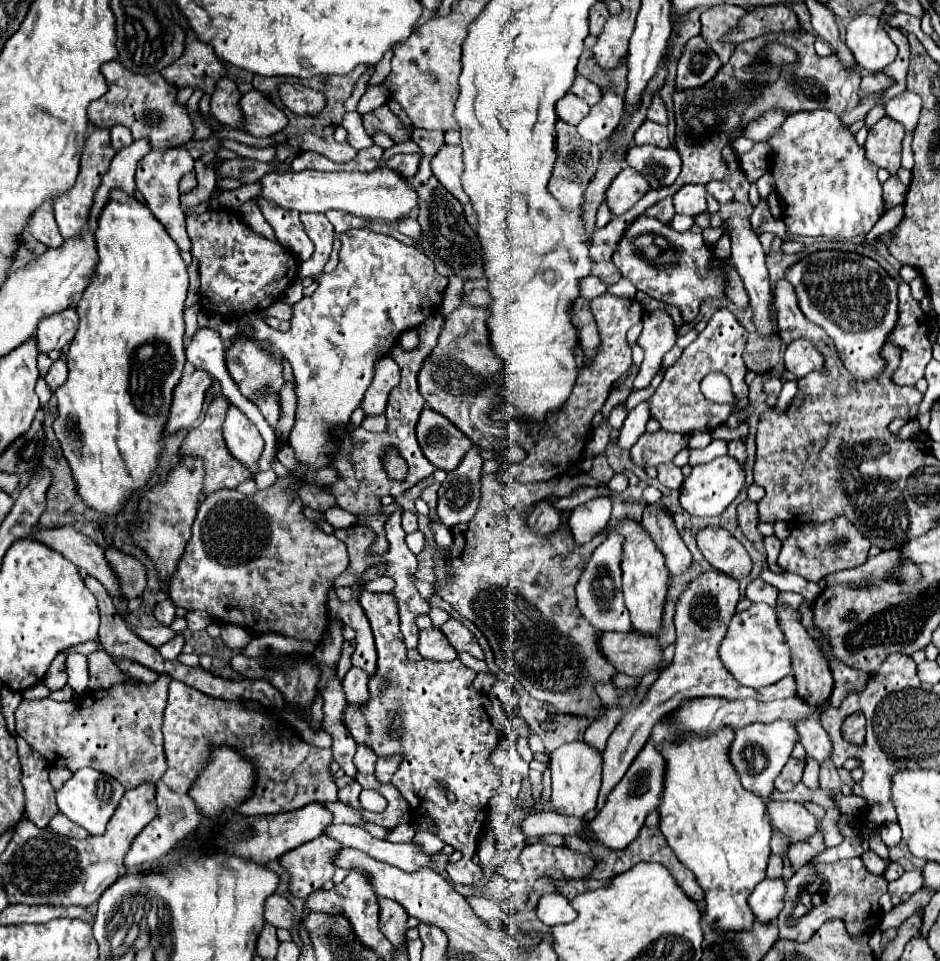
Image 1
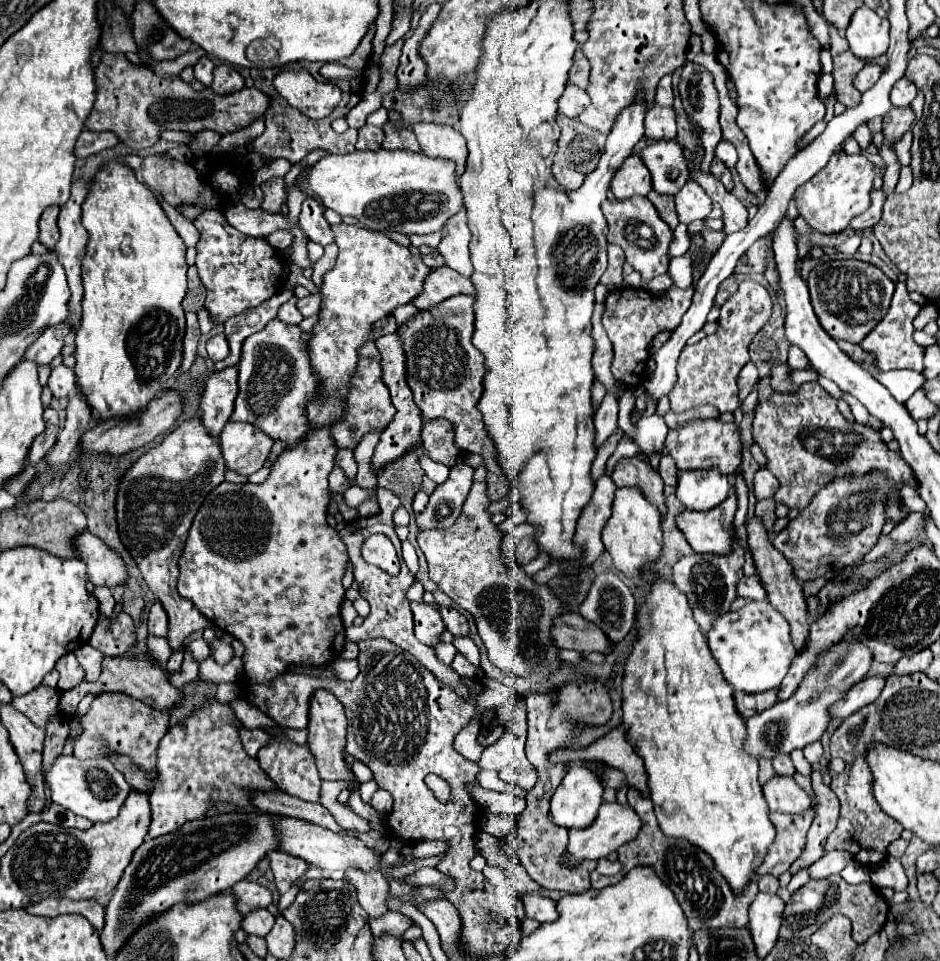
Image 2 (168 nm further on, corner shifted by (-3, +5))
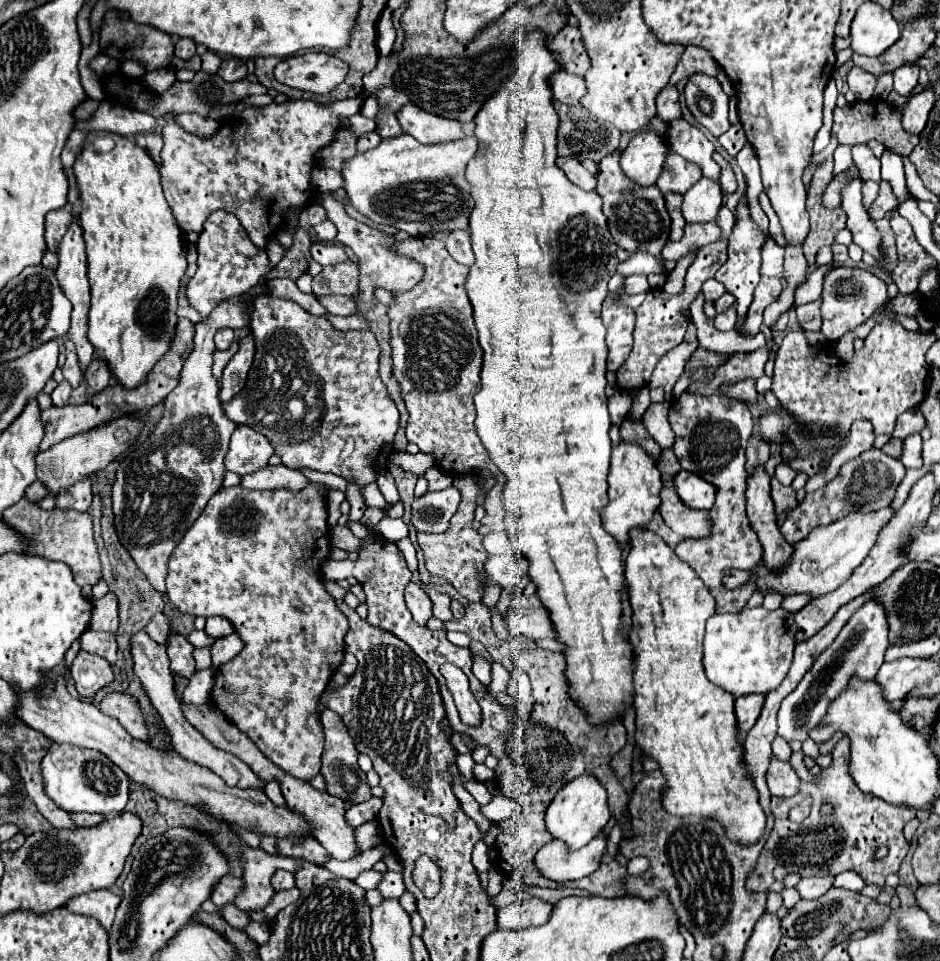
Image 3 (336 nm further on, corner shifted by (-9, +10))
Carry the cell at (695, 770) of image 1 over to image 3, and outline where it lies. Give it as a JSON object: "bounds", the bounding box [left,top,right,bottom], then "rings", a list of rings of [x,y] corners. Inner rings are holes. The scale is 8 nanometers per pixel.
{"bounds":[626,529,766,845],"rings":[[[650,529],[630,533],[626,581],[632,607],[630,641],[636,655],[634,737],[636,747],[656,759],[668,779],[664,809],[680,817],[714,817],[722,821],[732,841],[752,845],[764,833],[766,815],[742,765],[734,697],[710,683],[702,669],[704,625],[714,615],[714,597],[704,581]]]}

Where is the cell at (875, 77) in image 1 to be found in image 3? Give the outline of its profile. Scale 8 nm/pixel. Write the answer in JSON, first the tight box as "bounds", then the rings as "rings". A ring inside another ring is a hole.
{"bounds":[848,67,876,101],"rings":[[[852,67],[848,73],[848,85],[854,91],[856,99],[860,101],[870,101],[872,93],[874,93],[874,85],[876,85],[876,77],[870,75],[868,71],[860,69],[860,67]]]}

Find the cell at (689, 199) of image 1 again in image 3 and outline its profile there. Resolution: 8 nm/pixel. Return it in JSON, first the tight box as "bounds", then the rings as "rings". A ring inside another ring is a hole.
{"bounds":[682,179,722,223],"rings":[[[702,179],[686,195],[682,203],[682,215],[686,223],[714,221],[722,207],[722,191],[716,181]]]}

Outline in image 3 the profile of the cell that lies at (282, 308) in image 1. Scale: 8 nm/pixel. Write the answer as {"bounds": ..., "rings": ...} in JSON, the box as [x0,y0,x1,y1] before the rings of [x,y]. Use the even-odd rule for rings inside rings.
{"bounds":[320,295,354,315],"rings":[[[328,295],[328,297],[322,297],[320,301],[328,309],[330,315],[354,315],[354,301],[352,301],[352,297]]]}

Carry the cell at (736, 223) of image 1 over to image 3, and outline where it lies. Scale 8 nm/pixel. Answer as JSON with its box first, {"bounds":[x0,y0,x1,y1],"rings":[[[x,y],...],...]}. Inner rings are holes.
{"bounds":[666,117,718,181],"rings":[[[680,117],[680,121],[670,121],[668,131],[666,131],[666,141],[670,149],[684,159],[696,163],[704,177],[718,181],[718,165],[712,159],[714,145],[708,141],[708,137],[694,125],[690,125],[686,119]]]}

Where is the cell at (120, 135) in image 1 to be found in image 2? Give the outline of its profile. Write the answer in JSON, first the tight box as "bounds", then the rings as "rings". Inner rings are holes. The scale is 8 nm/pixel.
{"bounds":[76,130,120,158],"rings":[[[84,130],[76,142],[76,158],[88,158],[92,154],[98,154],[106,148],[114,148],[120,144],[120,138],[112,132],[94,132]]]}

